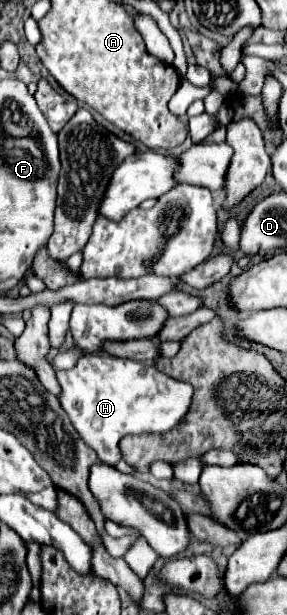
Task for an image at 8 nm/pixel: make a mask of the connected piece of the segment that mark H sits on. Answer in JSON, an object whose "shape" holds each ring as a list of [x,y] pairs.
{"shape":[[[86,354],[70,370],[56,372],[62,394],[60,404],[72,420],[72,426],[82,440],[96,450],[104,464],[118,464],[122,460],[118,442],[126,434],[168,432],[184,422],[190,410],[194,388],[186,382],[174,380],[152,364],[142,364],[110,354]]]}

